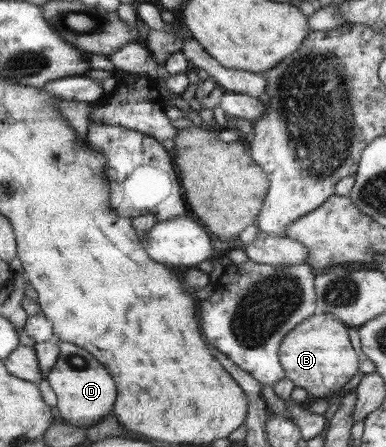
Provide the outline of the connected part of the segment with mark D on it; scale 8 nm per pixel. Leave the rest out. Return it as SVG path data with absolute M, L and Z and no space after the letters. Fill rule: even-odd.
M55 335L51 340L59 347L58 361L45 380L58 397L57 408L60 411L60 421L86 429L96 426L98 422L104 421L108 413L112 413L112 405L116 401L114 379L88 351L78 349L73 343L60 341Z

